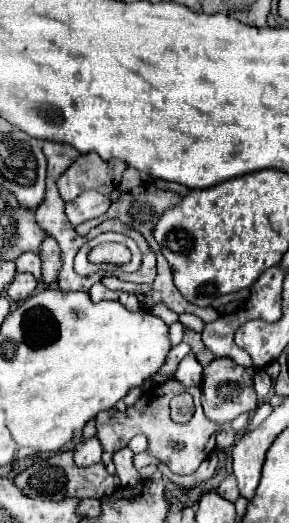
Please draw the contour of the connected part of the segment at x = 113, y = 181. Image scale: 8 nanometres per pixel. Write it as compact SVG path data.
M96 153L80 155L58 179L60 197L64 201L74 201L84 191L100 191L110 195L126 171L126 165L120 159L102 161Z

